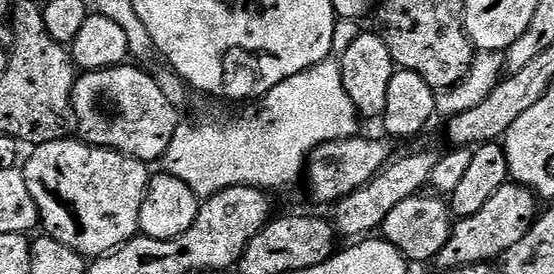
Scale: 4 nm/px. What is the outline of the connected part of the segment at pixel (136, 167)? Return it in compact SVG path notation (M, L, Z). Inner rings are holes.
M67 138L39 144L34 152L24 160L24 171L28 182L28 191L38 207L40 228L45 235L56 242L64 242L72 250L87 258L97 258L117 252L123 244L139 235L138 219L140 206L144 202L146 187L150 184L151 169L140 160L134 160L108 148L95 148L92 144L83 144L81 139Z

